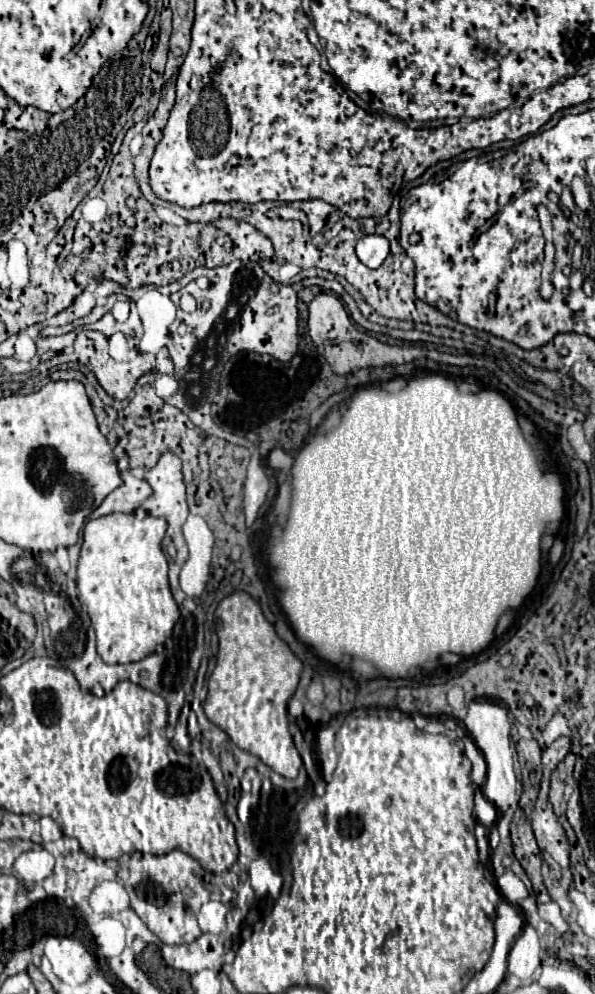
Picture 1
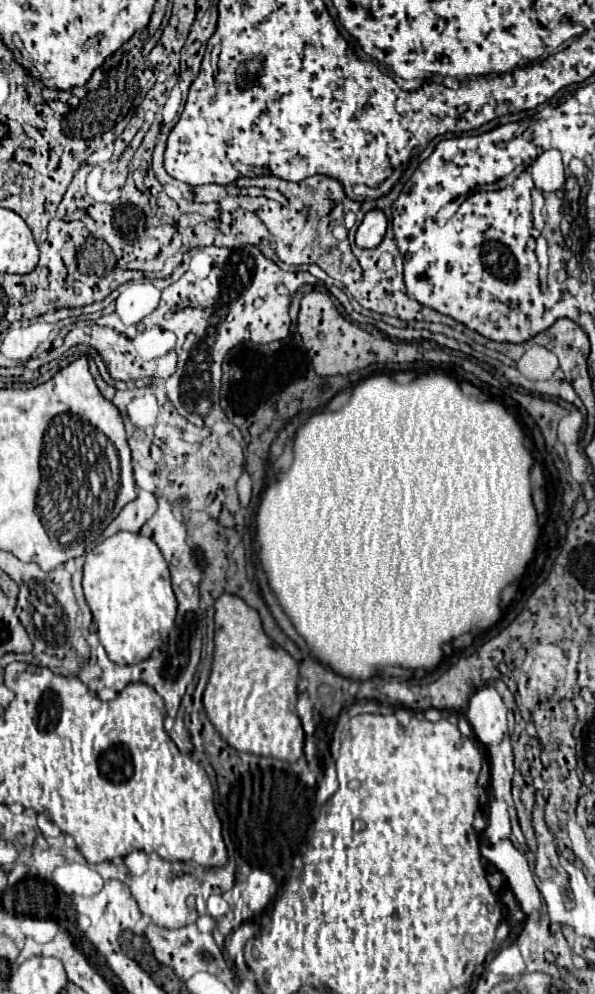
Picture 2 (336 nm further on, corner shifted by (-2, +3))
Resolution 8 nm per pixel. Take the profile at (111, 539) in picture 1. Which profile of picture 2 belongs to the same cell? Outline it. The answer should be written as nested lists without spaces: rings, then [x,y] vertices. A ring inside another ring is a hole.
[[[120,531],[96,545],[86,555],[82,585],[98,627],[98,639],[118,665],[136,665],[148,659],[174,627],[178,603],[170,585],[170,571],[150,537]]]

